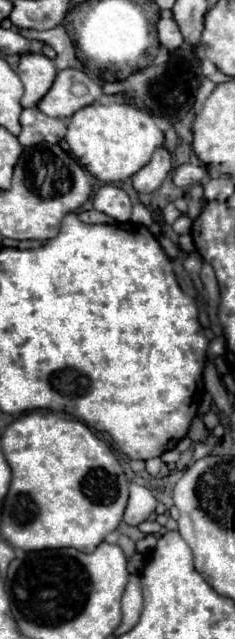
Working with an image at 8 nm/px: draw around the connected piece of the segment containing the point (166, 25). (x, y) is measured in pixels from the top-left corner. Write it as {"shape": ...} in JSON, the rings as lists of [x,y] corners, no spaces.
{"shape":[[[161,18],[157,22],[157,34],[159,34],[161,46],[165,46],[167,50],[175,50],[175,48],[183,46],[183,42],[185,42],[181,36],[181,30],[173,18]]]}

